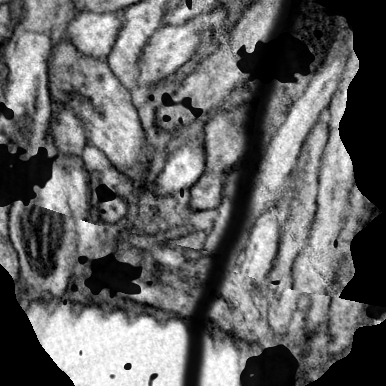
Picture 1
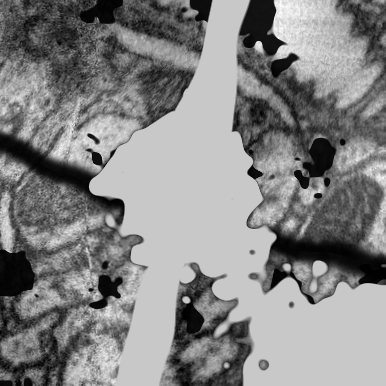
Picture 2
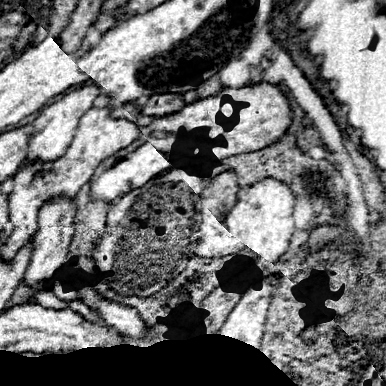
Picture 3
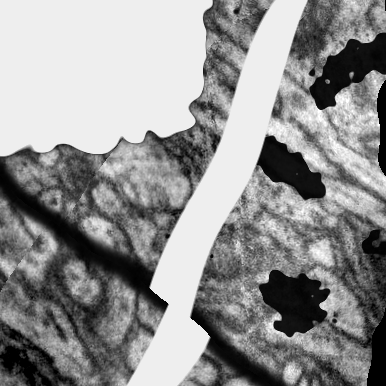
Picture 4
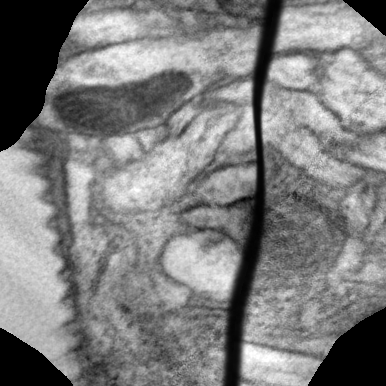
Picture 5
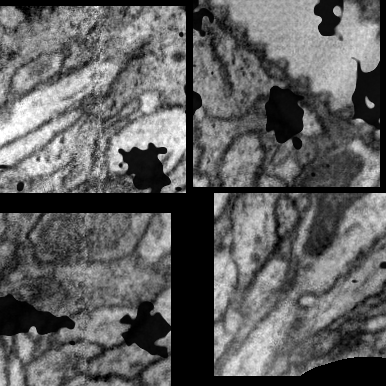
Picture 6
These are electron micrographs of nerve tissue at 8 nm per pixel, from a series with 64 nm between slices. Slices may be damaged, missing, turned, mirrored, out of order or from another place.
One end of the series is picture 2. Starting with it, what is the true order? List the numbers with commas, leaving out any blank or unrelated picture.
2, 3, 5, 6, 4, 1

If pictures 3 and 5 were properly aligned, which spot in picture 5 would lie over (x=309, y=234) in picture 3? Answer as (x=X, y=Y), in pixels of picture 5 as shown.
(x=183, y=313)

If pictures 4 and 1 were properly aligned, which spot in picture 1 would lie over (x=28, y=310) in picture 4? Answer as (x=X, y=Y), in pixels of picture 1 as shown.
(x=20, y=130)

